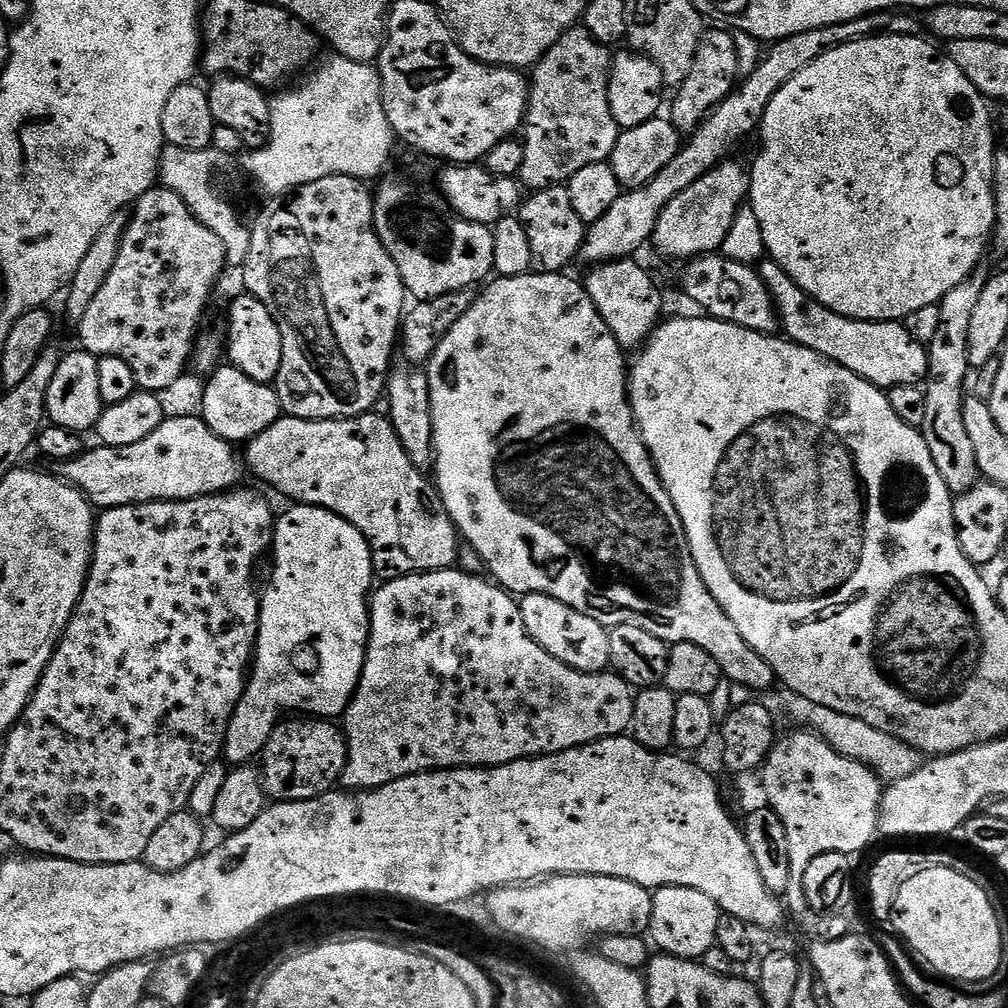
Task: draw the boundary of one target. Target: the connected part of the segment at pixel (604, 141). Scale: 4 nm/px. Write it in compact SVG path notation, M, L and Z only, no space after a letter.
M573 26L546 50L546 54L530 72L528 110L524 114L522 143L524 157L520 167L519 181L525 189L539 190L567 185L578 170L611 161L612 151L618 142L622 129L610 114L608 79L612 73L613 53L598 43L583 26Z

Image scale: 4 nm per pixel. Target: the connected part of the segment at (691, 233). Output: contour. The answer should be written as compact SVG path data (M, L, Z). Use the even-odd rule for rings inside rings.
M721 163L719 168L706 173L694 186L682 190L662 210L651 247L656 247L672 260L687 262L705 254L716 254L724 247L726 234L734 226L734 218L748 200L750 172L740 164Z

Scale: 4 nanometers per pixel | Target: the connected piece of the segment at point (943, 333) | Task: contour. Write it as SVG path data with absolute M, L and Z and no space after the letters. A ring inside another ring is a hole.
M982 274L967 276L950 294L941 298L939 306L942 318L934 342L926 345L928 350L928 378L923 385L926 394L926 422L922 422L920 431L942 474L942 482L953 492L959 494L970 490L981 479L981 472L975 461L974 445L966 434L966 422L962 422L962 410L966 389L964 383L970 373L970 317L978 307L978 298L982 295L982 286L986 286L988 276Z

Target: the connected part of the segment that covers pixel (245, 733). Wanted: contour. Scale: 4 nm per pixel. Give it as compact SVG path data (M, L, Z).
M296 504L289 512L279 513L272 533L271 556L272 585L263 589L260 598L260 629L256 635L254 663L224 735L222 756L232 766L247 765L255 756L257 759L285 714L307 714L312 718L343 717L366 662L370 593L374 588L372 547L366 537L353 524L330 510L316 508L313 504Z

